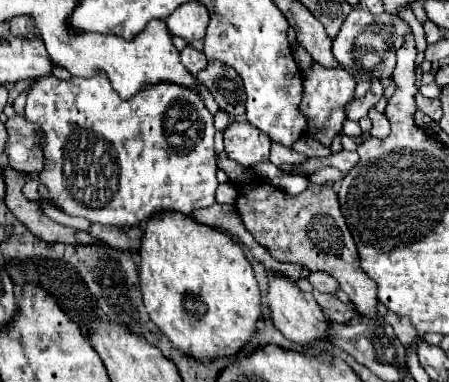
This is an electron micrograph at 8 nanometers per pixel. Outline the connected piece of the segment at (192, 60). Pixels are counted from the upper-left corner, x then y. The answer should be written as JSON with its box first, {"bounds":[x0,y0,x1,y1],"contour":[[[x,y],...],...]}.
{"bounds":[181,44,207,74],"contour":[[[187,44],[185,50],[181,52],[181,62],[183,62],[183,66],[185,66],[189,72],[193,72],[193,74],[205,70],[205,66],[207,66],[205,54],[199,52],[199,50],[195,50],[191,44]]]}

